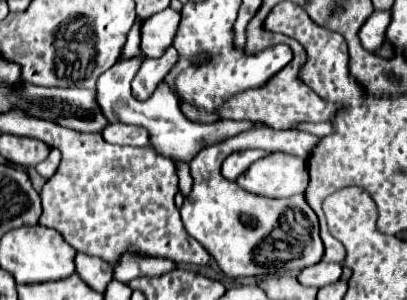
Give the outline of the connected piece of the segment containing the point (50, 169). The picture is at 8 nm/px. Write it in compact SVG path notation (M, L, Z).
M52 148L50 154L48 154L48 158L46 158L44 162L40 162L40 164L36 166L36 170L38 170L44 178L50 178L50 176L56 172L58 164L60 164L60 150Z

